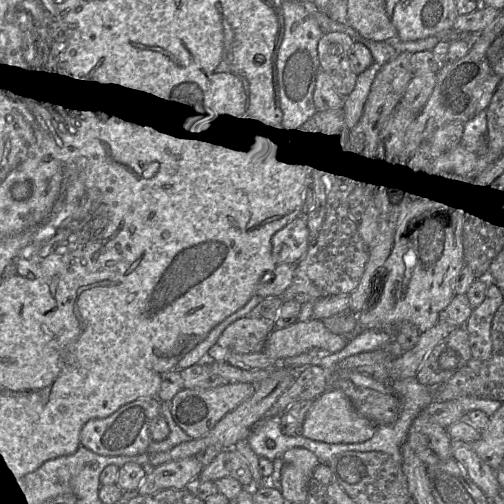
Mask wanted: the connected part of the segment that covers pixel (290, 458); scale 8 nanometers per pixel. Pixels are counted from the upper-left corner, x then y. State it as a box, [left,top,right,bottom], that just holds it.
[281,448,320,503]

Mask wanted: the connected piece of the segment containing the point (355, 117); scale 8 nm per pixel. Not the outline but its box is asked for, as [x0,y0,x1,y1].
[344,62,381,128]

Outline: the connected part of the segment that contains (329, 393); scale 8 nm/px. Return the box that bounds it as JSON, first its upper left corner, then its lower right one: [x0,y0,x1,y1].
[300,389,377,444]

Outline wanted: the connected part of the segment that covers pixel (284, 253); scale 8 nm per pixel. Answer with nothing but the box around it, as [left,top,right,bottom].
[271,214,309,264]

